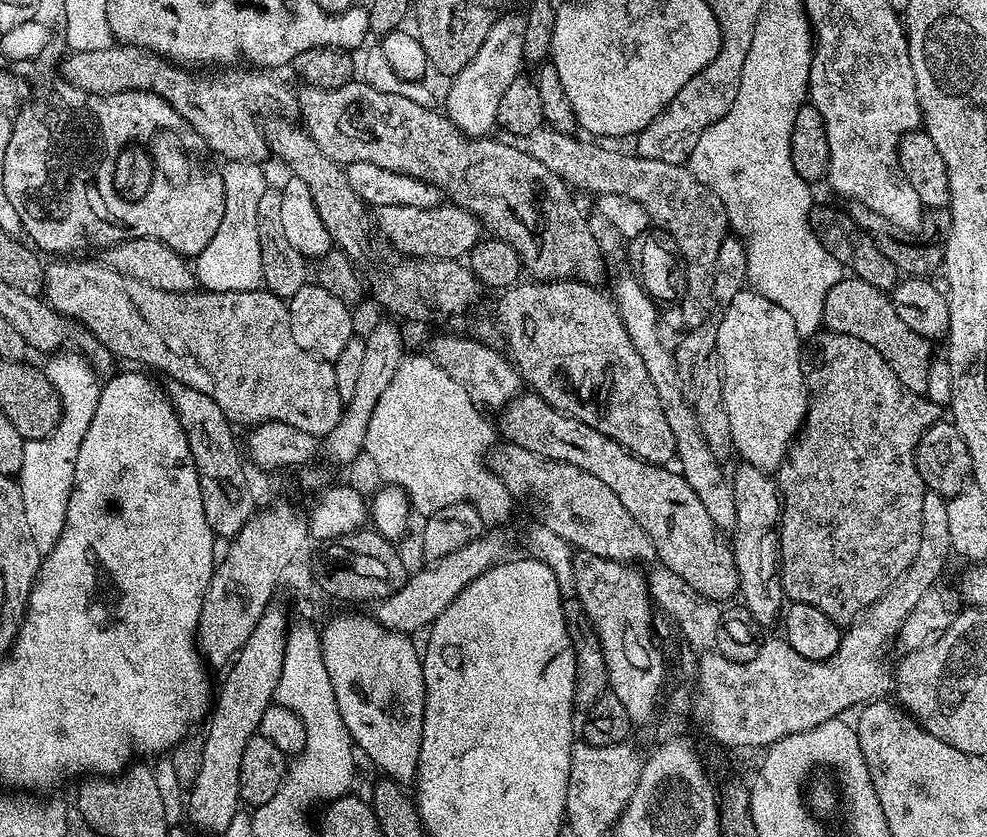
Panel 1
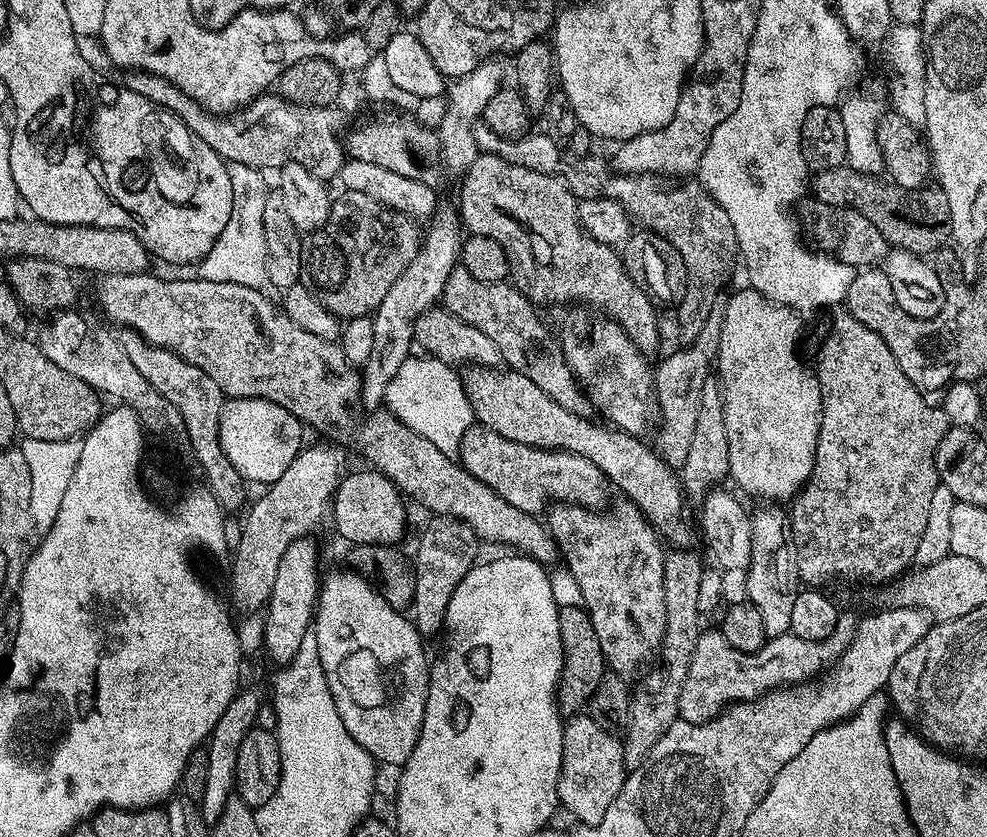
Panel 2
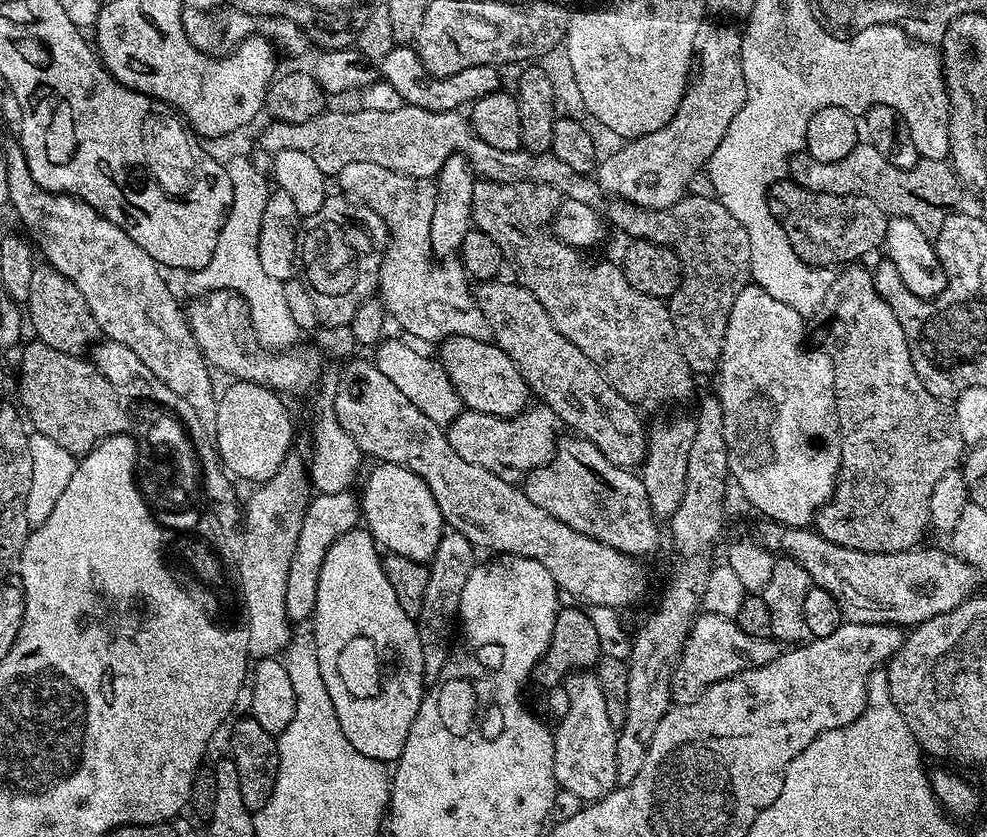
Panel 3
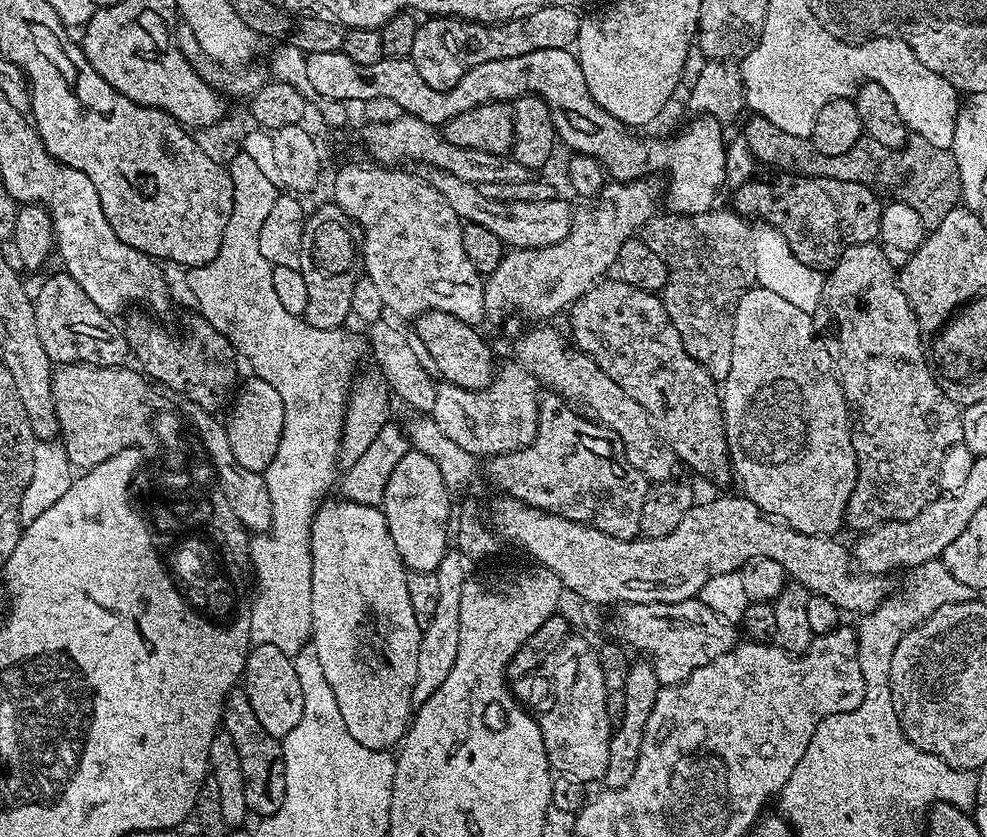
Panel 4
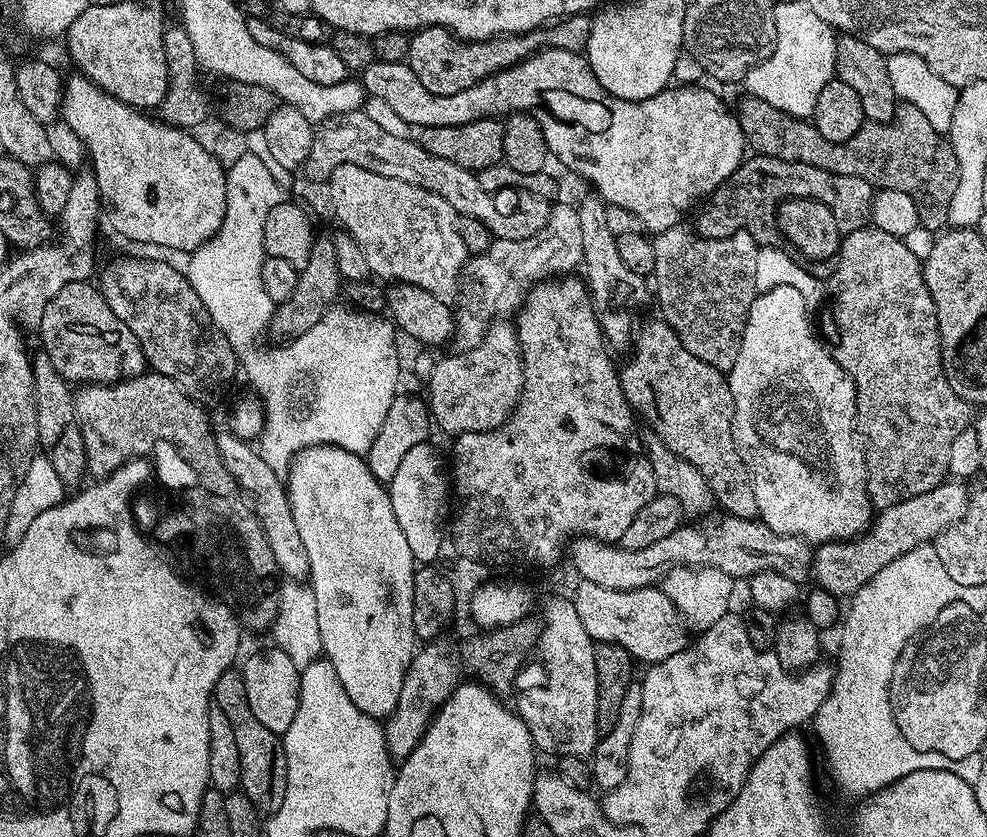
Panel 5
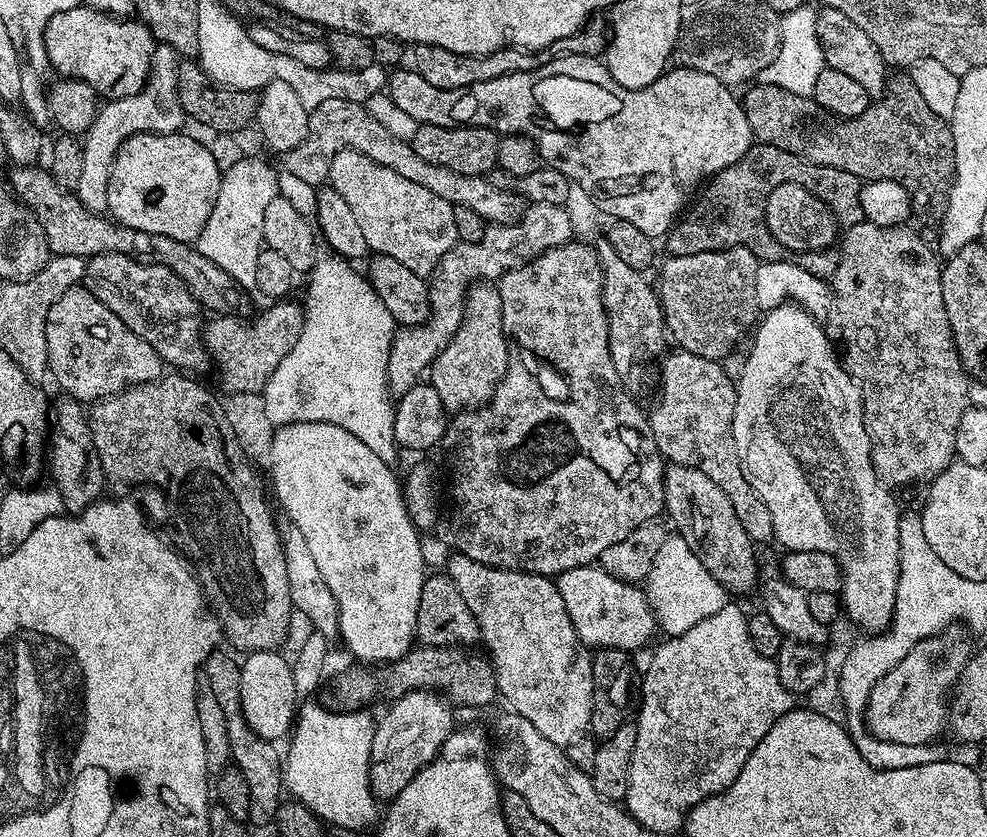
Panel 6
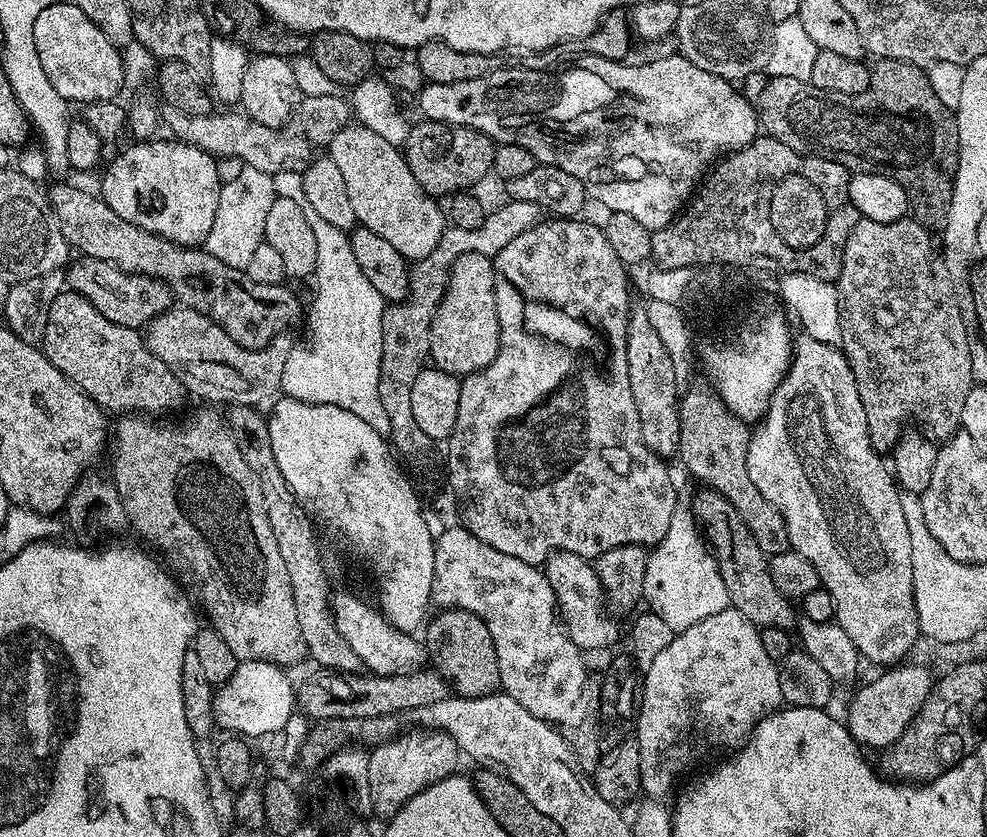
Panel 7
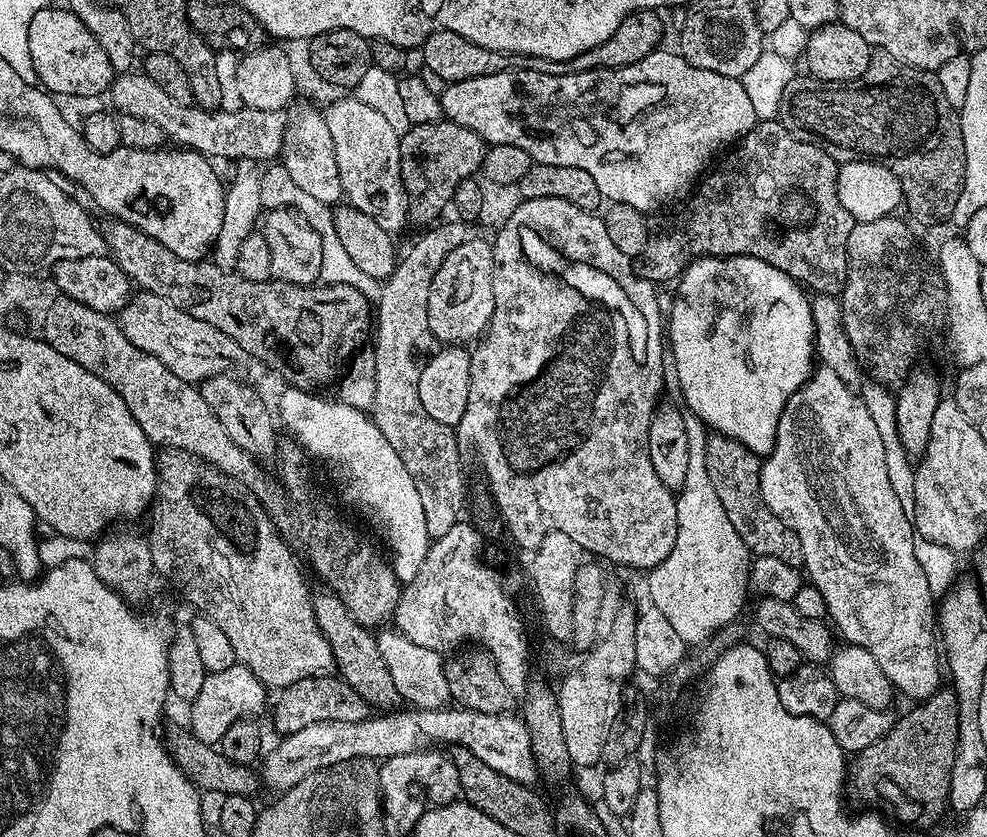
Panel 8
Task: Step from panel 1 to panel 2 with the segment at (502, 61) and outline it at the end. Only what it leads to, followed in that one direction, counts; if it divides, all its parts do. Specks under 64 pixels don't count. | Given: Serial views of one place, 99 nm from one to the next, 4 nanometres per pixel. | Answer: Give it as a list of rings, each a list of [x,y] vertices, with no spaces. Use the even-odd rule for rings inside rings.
[[[496,58],[483,60],[470,74],[461,76],[447,85],[448,105],[444,108],[444,117],[440,120],[440,128],[438,127],[440,158],[445,169],[449,168],[452,172],[463,174],[482,155],[480,148],[476,145],[474,130],[484,115],[486,102],[490,102],[490,98],[494,98],[494,94],[498,94],[498,90],[505,87],[504,68],[498,61],[499,59]]]

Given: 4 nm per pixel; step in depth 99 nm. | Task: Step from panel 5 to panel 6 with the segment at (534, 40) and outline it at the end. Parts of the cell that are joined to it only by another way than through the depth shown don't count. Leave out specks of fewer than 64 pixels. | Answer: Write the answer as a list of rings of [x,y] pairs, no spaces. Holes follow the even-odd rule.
[[[593,15],[583,28],[566,38],[556,40],[549,48],[541,48],[539,51],[503,48],[485,56],[467,56],[466,54],[454,54],[442,46],[417,44],[411,49],[410,60],[416,63],[413,64],[414,70],[418,74],[422,74],[422,78],[426,78],[426,82],[430,82],[430,86],[438,86],[442,90],[458,90],[462,86],[474,86],[474,82],[486,82],[490,78],[502,78],[506,74],[529,72],[540,67],[541,64],[549,64],[557,56],[599,57],[607,49],[610,39],[605,17],[603,20],[600,16],[603,15]]]

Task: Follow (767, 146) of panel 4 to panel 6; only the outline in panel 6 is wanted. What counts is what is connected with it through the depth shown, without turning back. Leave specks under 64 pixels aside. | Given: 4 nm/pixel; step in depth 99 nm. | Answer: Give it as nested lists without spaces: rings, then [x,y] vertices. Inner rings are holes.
[[[893,75],[884,87],[883,94],[873,99],[865,112],[847,118],[832,115],[811,96],[790,94],[790,90],[782,90],[778,86],[756,82],[748,90],[749,92],[742,96],[744,113],[746,122],[750,122],[753,137],[759,143],[778,146],[790,154],[801,156],[809,164],[841,168],[857,176],[861,182],[869,180],[898,182],[906,186],[910,194],[912,211],[917,221],[925,220],[932,226],[939,226],[944,221],[946,206],[950,202],[952,179],[956,173],[952,125],[938,114],[934,114],[930,106],[926,106],[926,98],[922,98],[918,86],[914,86],[911,75]]]

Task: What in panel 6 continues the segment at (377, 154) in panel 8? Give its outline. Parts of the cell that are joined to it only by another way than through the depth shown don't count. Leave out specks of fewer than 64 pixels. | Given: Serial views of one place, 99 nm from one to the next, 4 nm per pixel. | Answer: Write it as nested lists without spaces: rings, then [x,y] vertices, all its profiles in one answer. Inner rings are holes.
[[[347,148],[334,154],[334,162],[330,162],[328,180],[330,187],[338,190],[338,194],[342,194],[344,201],[350,205],[350,211],[355,215],[369,249],[377,256],[389,256],[397,262],[402,262],[402,266],[414,270],[414,274],[431,277],[438,262],[458,242],[454,226],[454,208],[450,202],[446,202],[446,198],[438,198],[438,194],[418,186],[418,182],[410,182],[410,178],[402,178],[402,174],[396,174],[394,170],[366,158],[366,154],[358,150]]]

